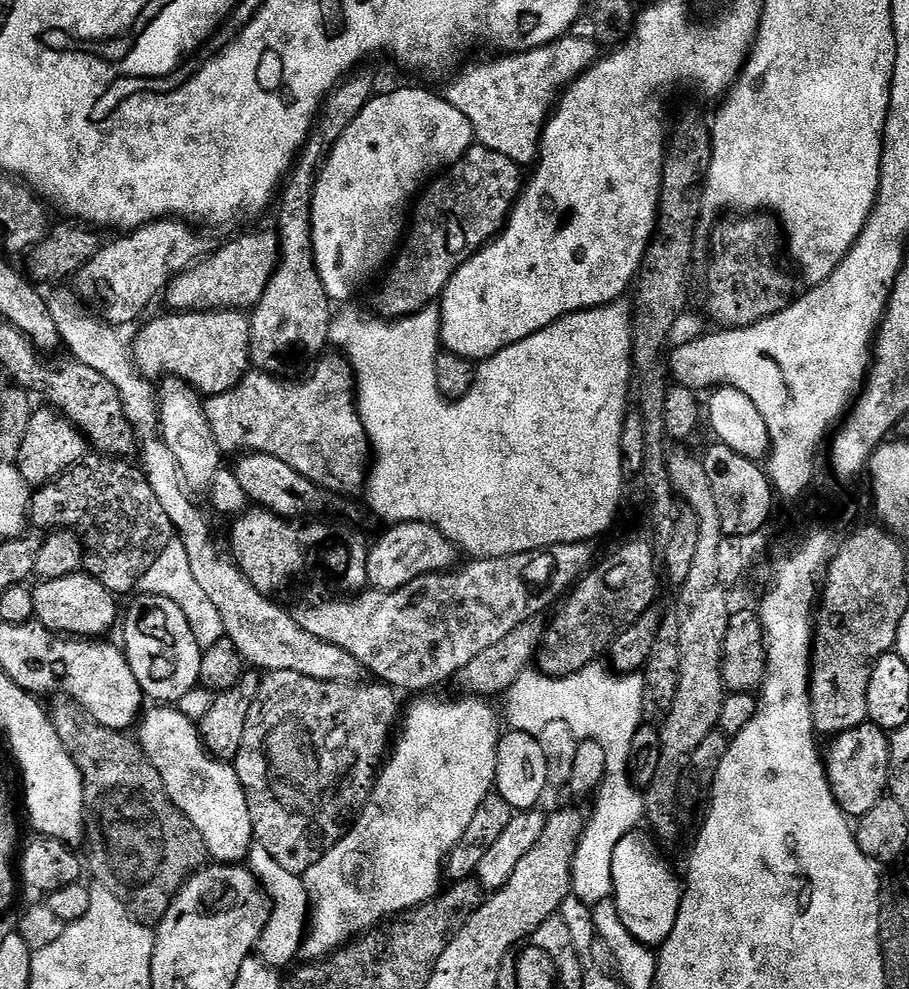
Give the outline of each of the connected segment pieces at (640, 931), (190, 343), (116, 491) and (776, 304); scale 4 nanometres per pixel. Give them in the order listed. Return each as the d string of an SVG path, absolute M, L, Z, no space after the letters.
M637 830L619 842L612 862L612 896L619 918L632 937L649 948L658 948L668 941L677 924L684 888L656 846L657 841L645 832Z
M243 311L167 315L152 321L134 340L136 364L144 377L156 382L159 376L177 376L177 381L204 398L220 396L240 385L253 363L252 322Z
M99 457L91 462L70 469L50 484L37 487L32 494L30 520L33 525L47 530L67 530L75 532L84 544L84 570L95 580L119 595L136 590L162 556L169 542L175 539L173 522L166 509L152 490L146 474L124 458Z
M744 214L739 218L732 218L728 225L720 232L720 241L716 244L716 253L711 253L710 266L712 262L712 269L708 272L708 312L707 315L711 317L713 321L717 320L717 325L723 326L724 328L748 328L751 324L757 324L760 321L767 319L768 316L773 316L776 313L780 313L784 308L788 307L797 295L796 284L792 281L792 276L787 272L786 269L780 268L780 248L785 247L786 240L782 235L782 225L775 215L772 214Z

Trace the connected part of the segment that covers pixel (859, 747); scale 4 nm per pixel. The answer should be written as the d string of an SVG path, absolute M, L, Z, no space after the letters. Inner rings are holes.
M865 722L854 731L845 732L831 741L832 749L826 752L826 771L832 792L840 809L849 818L859 818L870 814L888 792L888 771L890 770L889 733L877 724Z

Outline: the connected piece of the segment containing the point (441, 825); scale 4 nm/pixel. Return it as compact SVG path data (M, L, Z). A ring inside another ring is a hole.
M464 699L468 700L424 700L421 704L414 705L409 712L407 709L402 720L402 731L399 733L399 736L401 735L400 741L398 741L398 736L394 744L394 751L391 753L390 759L372 791L372 797L368 800L367 807L360 813L352 827L348 829L348 835L340 841L340 844L334 846L334 850L325 854L322 862L312 866L303 877L303 882L308 887L310 901L310 927L307 929L302 945L302 956L305 961L320 962L333 954L339 953L342 948L373 931L377 926L383 925L389 918L395 918L405 912L412 911L413 908L420 907L421 904L427 904L429 900L435 900L441 891L440 875L442 877L445 875L446 861L451 856L452 851L456 849L456 844L466 834L470 822L474 822L474 816L478 814L484 799L493 795L496 783L496 763L499 760L500 741L502 739L502 731L500 732L500 724L502 728L501 713L499 716L488 705L491 703L487 699Z

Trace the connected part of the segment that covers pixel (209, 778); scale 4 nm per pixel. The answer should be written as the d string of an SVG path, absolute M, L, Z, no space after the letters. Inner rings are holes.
M152 706L149 707L143 718L139 721L140 736L138 743L144 749L146 758L158 770L162 782L168 791L168 797L194 822L198 834L208 847L209 857L221 864L240 864L249 859L254 847L254 835L252 832L252 819L250 818L250 806L244 793L242 782L238 778L235 767L231 763L217 760L204 746L204 737L200 735L198 724L180 712L176 706Z

